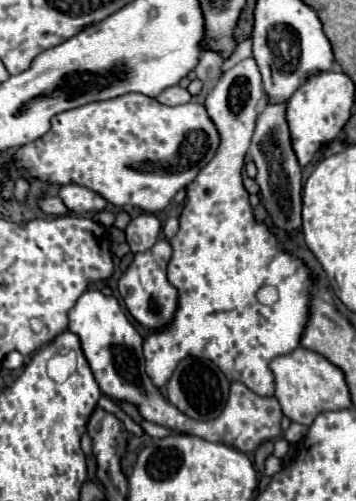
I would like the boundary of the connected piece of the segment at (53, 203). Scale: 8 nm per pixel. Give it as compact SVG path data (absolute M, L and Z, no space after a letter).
M42 197L42 199L38 199L38 207L46 215L66 215L68 213L68 209L64 207L60 197Z

